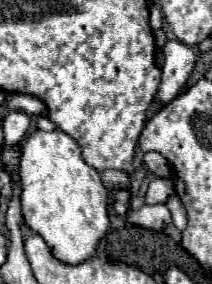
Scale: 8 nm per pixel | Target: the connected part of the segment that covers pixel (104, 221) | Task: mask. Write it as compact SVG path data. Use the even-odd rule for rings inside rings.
M34 130L28 134L20 148L20 164L18 164L18 174L20 174L20 204L22 204L22 216L26 226L30 226L34 232L38 232L46 244L50 246L52 254L66 264L80 264L88 260L98 242L106 236L108 232L108 212L106 212L106 188L100 182L100 174L88 166L82 158L82 148L72 140L72 136L64 134L62 130Z

